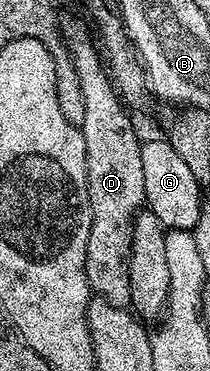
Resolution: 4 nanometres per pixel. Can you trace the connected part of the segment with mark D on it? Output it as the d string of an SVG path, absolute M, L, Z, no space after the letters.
M64 17L61 22L61 33L71 54L73 68L77 68L77 78L81 80L81 94L85 96L85 120L81 129L87 148L87 187L91 205L91 235L85 262L87 279L91 285L92 295L103 298L114 306L127 308L131 306L131 241L134 236L135 216L144 209L147 201L145 168L141 168L141 139L133 128L128 107L116 89L115 83L111 81L108 67L101 57L100 47L93 34L91 39L86 24L79 18Z

